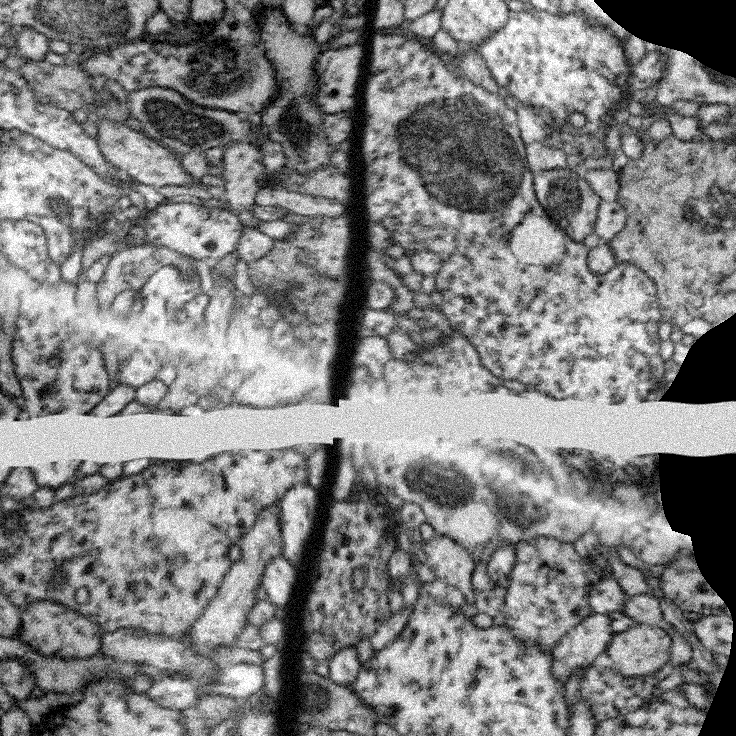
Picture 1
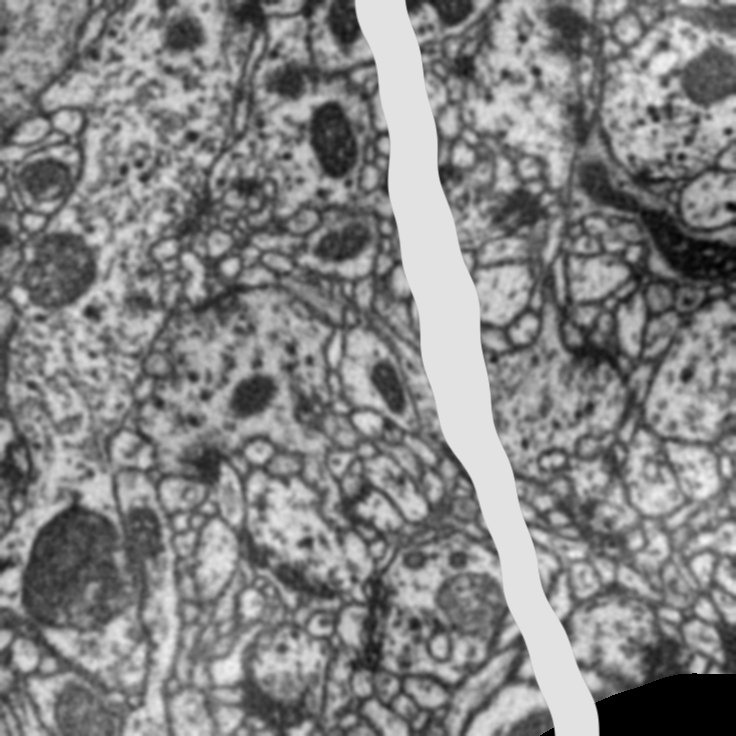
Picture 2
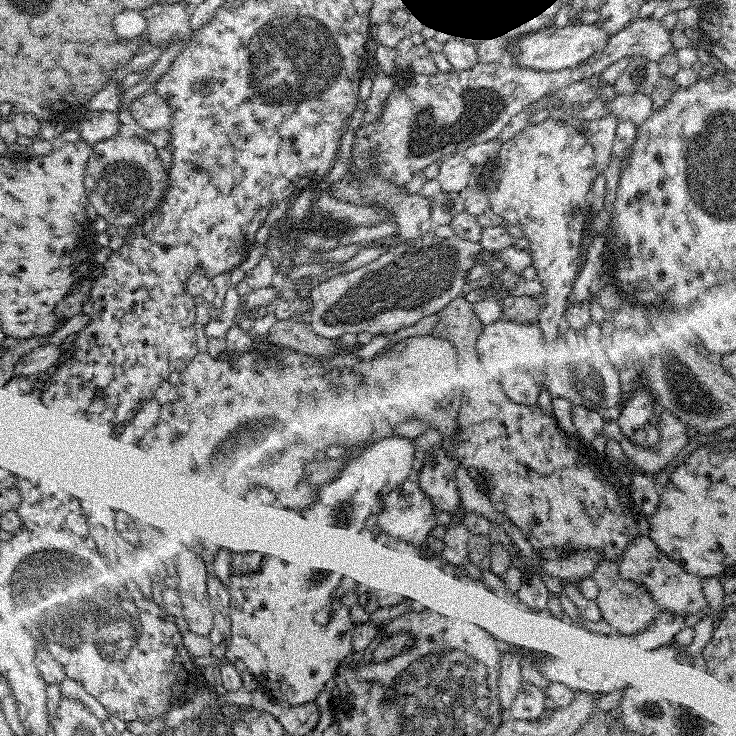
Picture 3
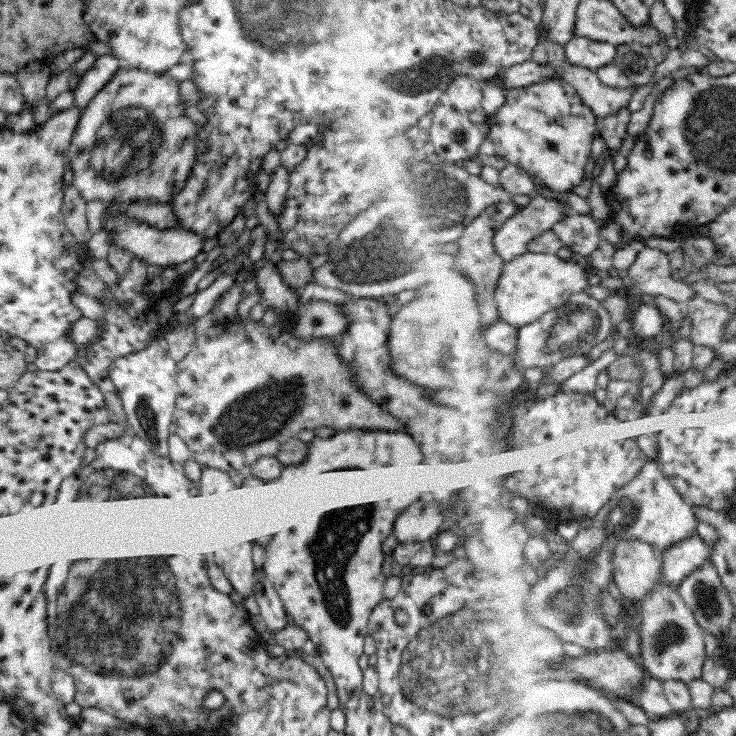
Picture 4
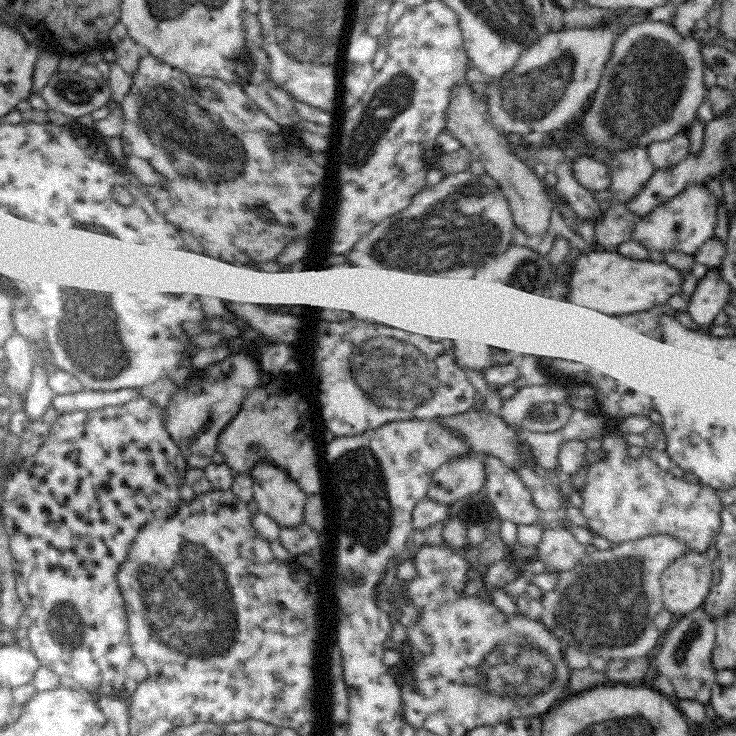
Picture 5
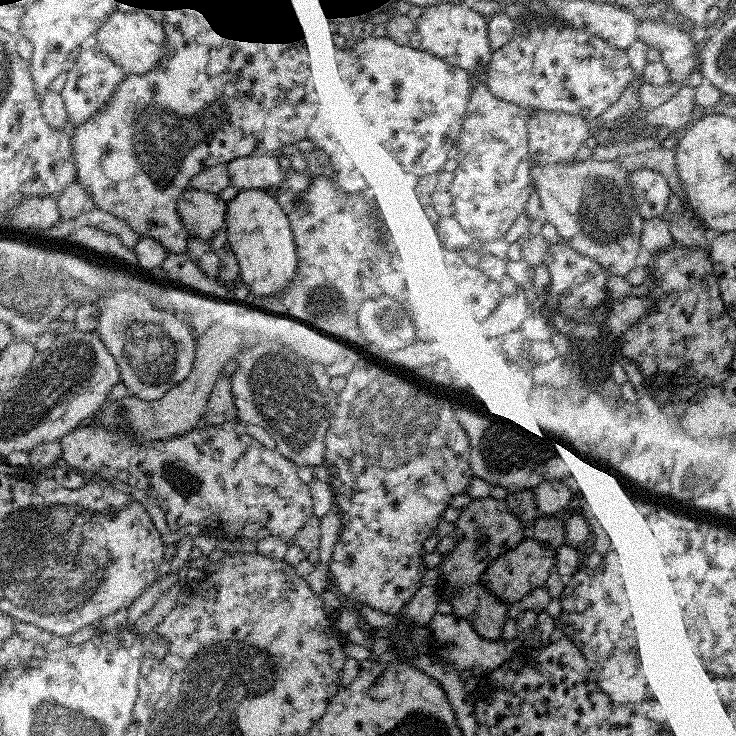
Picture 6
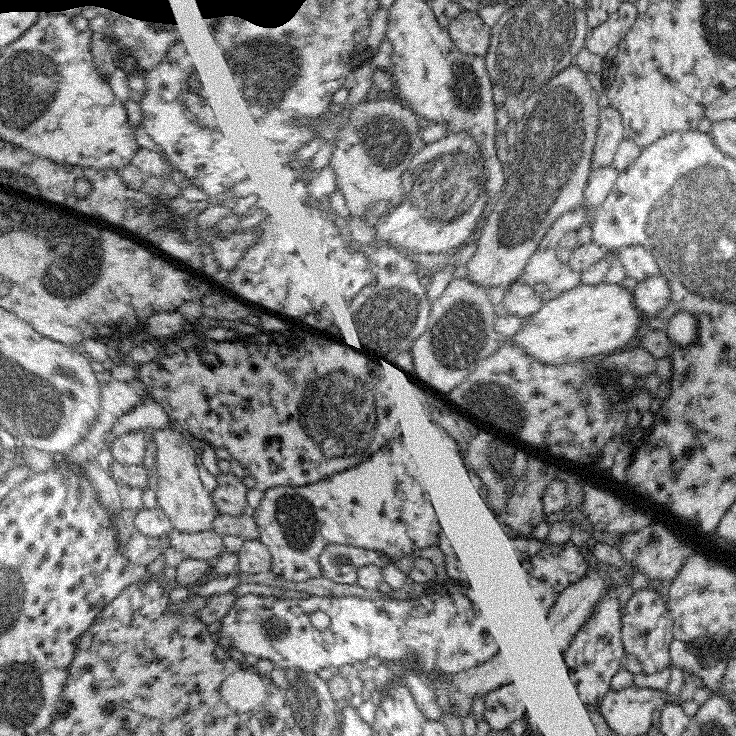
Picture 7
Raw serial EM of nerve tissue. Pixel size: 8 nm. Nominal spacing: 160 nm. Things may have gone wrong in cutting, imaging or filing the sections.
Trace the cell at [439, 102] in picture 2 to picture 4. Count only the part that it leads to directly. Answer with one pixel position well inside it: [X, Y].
[466, 94]

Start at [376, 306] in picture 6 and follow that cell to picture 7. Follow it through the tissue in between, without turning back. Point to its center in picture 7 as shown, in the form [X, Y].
[495, 452]

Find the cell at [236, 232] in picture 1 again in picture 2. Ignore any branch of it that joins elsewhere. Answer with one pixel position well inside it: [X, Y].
[284, 524]

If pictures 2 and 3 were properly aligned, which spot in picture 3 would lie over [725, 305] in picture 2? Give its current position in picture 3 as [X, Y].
[715, 450]

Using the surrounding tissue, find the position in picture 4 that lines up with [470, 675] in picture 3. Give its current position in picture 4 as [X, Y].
[487, 631]

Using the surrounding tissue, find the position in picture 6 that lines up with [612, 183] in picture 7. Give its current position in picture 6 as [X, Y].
[116, 213]

